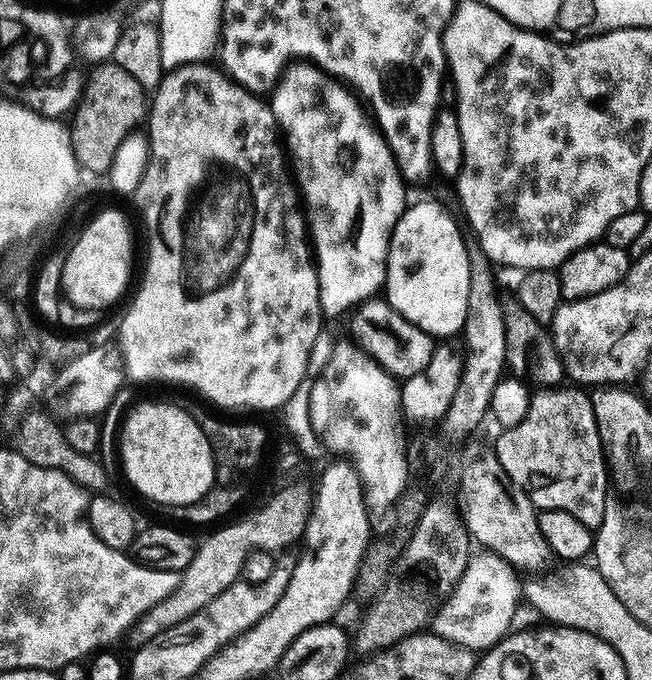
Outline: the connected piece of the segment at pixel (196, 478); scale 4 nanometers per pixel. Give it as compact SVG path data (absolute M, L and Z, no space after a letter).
M148 400L140 404L124 420L124 433L120 436L120 460L128 480L148 500L156 504L189 504L202 494L209 492L217 483L218 469L212 458L212 447L204 436L204 431L194 422L187 407L167 404L164 400Z

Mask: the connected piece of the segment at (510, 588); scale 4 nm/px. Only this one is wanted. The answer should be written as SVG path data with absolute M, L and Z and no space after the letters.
M480 550L477 554L469 555L464 573L460 576L460 581L453 586L451 592L443 597L440 609L433 611L430 616L430 628L435 635L449 640L451 644L457 644L463 648L473 650L487 650L492 645L503 640L509 635L513 627L512 619L516 616L516 607L520 604L520 580L517 569L502 559L496 552L491 550Z

